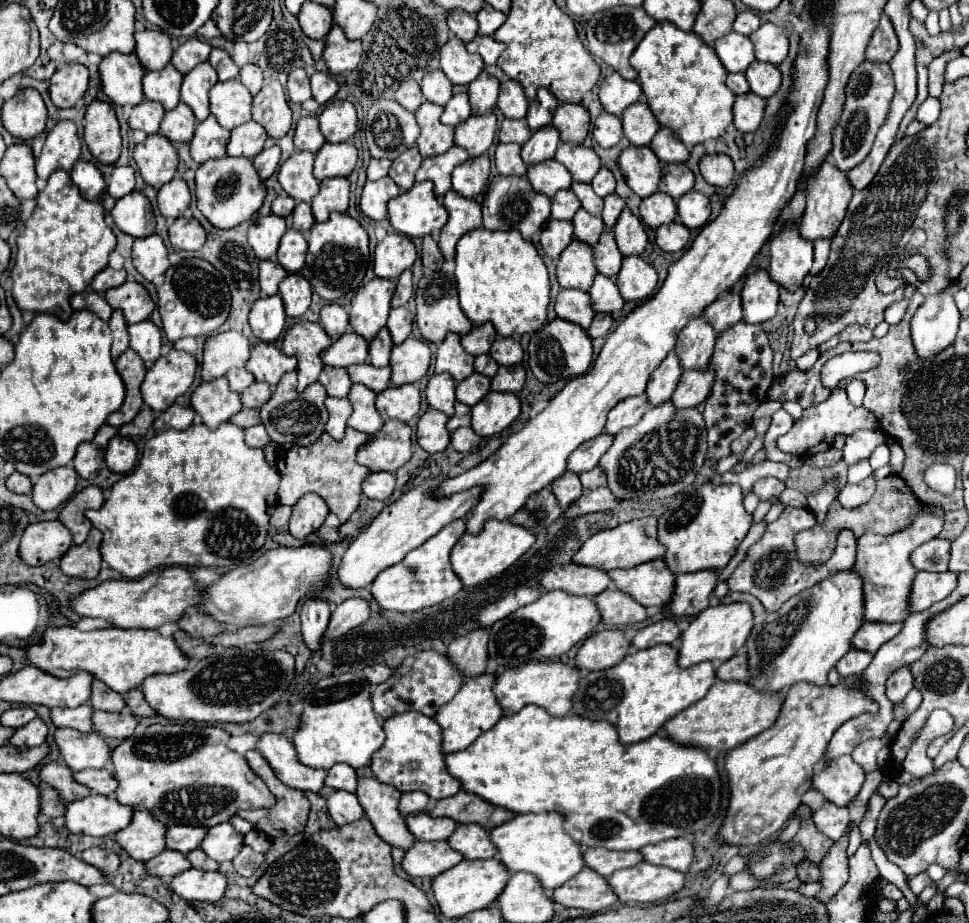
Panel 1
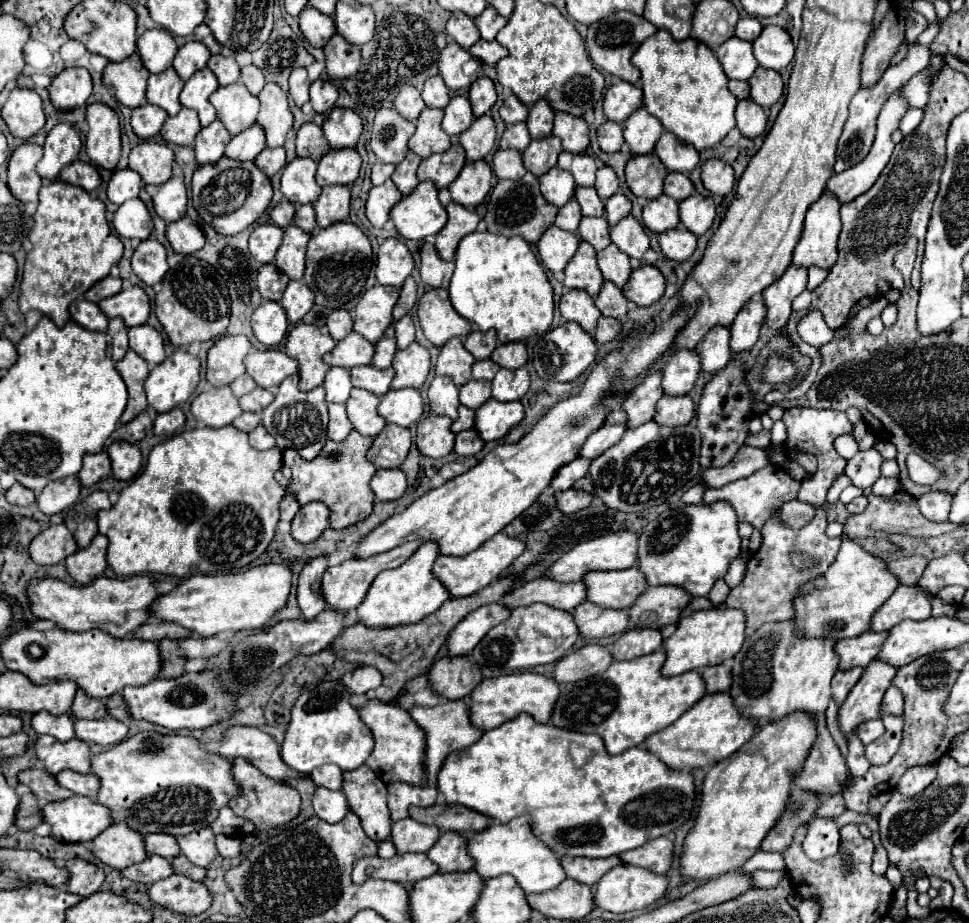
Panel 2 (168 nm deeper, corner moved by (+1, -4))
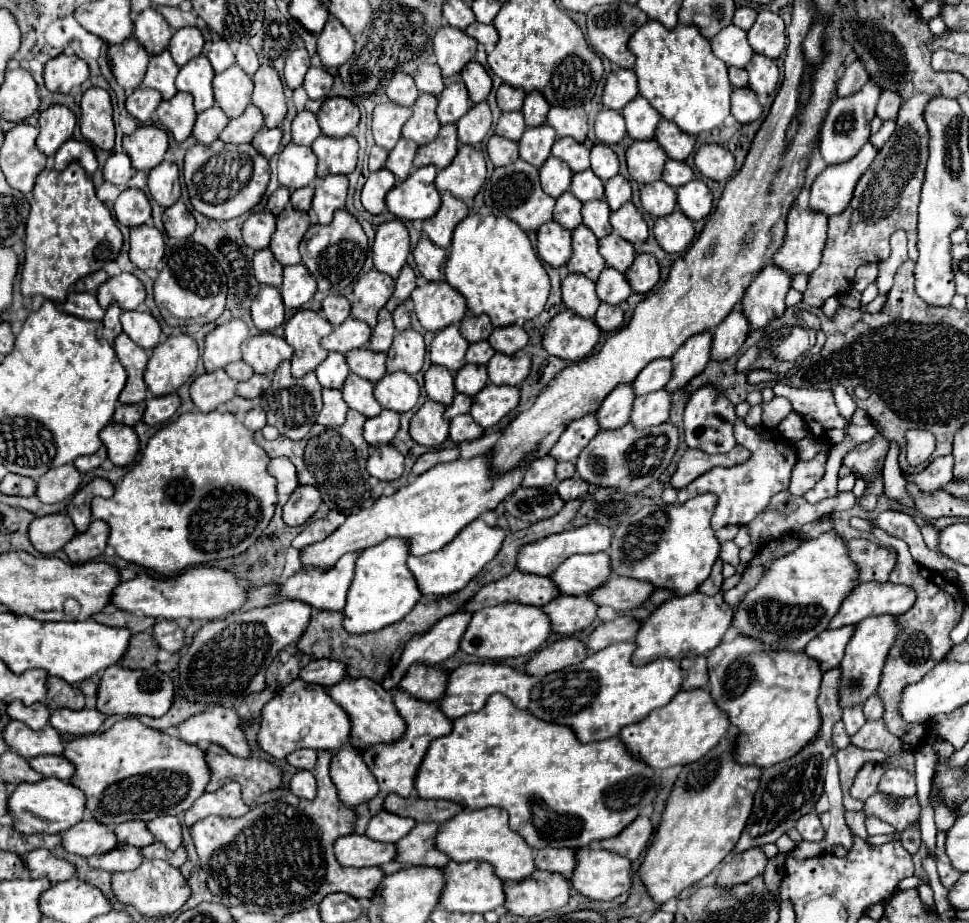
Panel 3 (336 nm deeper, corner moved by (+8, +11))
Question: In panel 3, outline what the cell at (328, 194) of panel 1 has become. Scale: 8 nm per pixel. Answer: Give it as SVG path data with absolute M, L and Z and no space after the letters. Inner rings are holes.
M329 175L315 181L313 209L321 225L329 225L329 221L333 219L333 213L345 207L347 185L349 181L345 175Z

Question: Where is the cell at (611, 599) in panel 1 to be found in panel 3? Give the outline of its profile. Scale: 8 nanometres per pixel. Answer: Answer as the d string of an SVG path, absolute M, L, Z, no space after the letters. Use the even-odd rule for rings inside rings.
M559 595L541 609L551 621L551 631L563 637L589 627L597 615L597 605L585 595Z

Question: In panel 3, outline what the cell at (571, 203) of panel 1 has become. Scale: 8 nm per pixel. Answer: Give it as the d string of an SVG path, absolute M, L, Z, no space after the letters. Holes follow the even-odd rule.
M563 193L557 199L555 211L553 211L553 221L563 225L565 229L573 231L577 225L581 225L581 201L573 193Z

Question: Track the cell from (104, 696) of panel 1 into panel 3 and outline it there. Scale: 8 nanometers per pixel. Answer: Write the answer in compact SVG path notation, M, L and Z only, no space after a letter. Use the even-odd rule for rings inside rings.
M49 677L49 685L47 685L47 707L53 709L83 709L85 707L85 699L79 693L79 689L71 687L69 683L65 683L59 677Z

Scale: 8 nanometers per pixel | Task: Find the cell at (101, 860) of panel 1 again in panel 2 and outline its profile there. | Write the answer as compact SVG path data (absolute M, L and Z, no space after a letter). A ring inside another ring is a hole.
M72 858L64 864L70 872L70 882L68 882L68 890L72 894L78 894L78 896L90 896L94 892L100 890L100 886L104 884L104 870L98 868L96 864L90 864L86 860L80 860L80 858Z

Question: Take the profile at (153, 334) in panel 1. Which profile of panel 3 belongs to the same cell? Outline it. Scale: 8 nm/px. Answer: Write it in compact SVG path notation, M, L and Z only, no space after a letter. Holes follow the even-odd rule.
M125 311L121 315L123 331L143 349L153 349L159 343L161 325L149 311Z

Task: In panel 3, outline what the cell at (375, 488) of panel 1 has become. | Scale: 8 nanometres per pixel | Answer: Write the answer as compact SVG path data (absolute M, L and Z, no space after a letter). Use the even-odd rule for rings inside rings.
M383 445L373 449L367 461L367 471L381 481L395 481L403 473L403 461L403 455L393 445Z

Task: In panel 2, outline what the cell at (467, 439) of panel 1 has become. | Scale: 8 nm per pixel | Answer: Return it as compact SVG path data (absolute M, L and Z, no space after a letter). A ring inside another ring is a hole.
M464 430L464 432L456 434L454 452L458 456L474 456L474 454L478 454L482 450L482 446L484 446L484 442L476 434L476 430Z

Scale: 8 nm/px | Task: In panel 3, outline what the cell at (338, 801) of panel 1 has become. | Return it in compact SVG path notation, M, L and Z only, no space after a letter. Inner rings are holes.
M297 771L291 781L289 781L289 789L291 793L295 793L297 797L303 799L315 799L315 791L317 791L317 783L311 771Z

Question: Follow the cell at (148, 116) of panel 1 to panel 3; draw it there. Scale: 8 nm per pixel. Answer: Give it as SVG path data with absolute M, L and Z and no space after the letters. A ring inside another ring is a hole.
M139 87L139 89L129 93L129 97L125 101L125 107L127 107L129 115L133 115L135 119L139 119L143 123L153 115L153 111L159 107L161 101L163 101L161 93L157 93L155 89Z

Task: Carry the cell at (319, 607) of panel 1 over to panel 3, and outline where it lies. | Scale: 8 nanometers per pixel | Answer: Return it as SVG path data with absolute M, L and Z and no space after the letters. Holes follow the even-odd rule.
M315 519L315 521L311 521L311 523L293 539L293 547L301 551L301 549L305 549L307 545L313 545L313 543L323 541L323 539L329 537L333 531L335 531L335 527L331 525L329 519Z

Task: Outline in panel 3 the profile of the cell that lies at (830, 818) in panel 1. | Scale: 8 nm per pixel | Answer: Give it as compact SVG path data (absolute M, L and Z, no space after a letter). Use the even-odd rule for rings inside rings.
M815 811L807 813L805 817L801 817L801 819L797 821L795 829L801 833L801 837L803 837L805 841L821 841L823 835L825 835L825 831L823 831L823 827L821 827L821 821L819 821L819 815L817 815Z

